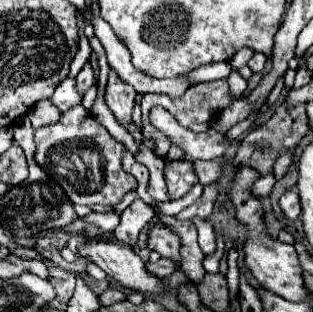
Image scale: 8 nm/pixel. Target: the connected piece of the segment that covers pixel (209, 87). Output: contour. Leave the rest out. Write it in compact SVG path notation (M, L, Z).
M226 79L192 85L192 87L186 89L186 93L184 93L182 97L178 97L178 99L170 99L168 95L162 95L162 93L146 93L146 95L142 95L142 101L140 101L140 105L142 105L142 133L154 141L154 147L156 147L156 149L154 149L154 151L156 151L154 155L156 155L156 157L164 157L164 155L168 153L168 149L170 149L170 141L168 141L164 135L154 133L154 129L150 129L152 125L148 123L148 113L150 113L150 109L152 109L154 105L166 107L166 109L180 121L182 127L186 127L186 129L190 129L190 131L204 131L204 129L210 127L212 117L214 117L216 113L220 113L222 109L226 109L232 101L234 101L234 97L230 95L230 89L228 89Z

